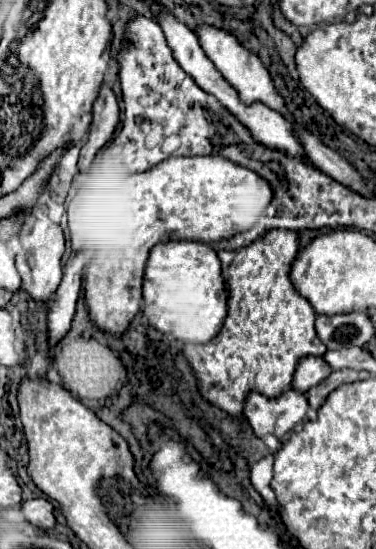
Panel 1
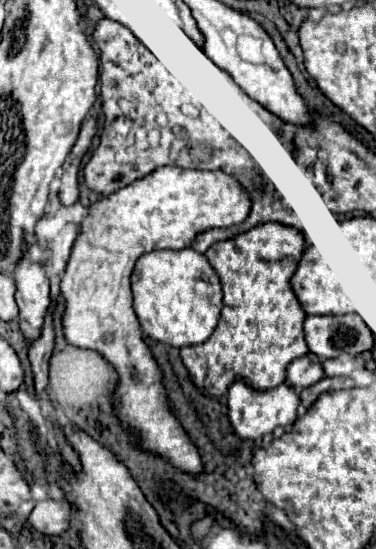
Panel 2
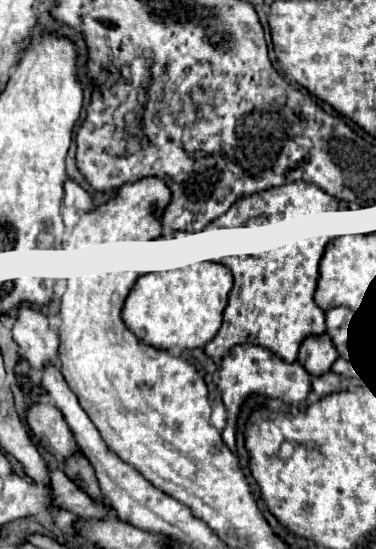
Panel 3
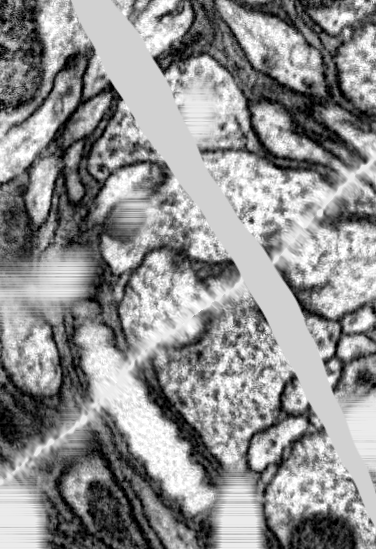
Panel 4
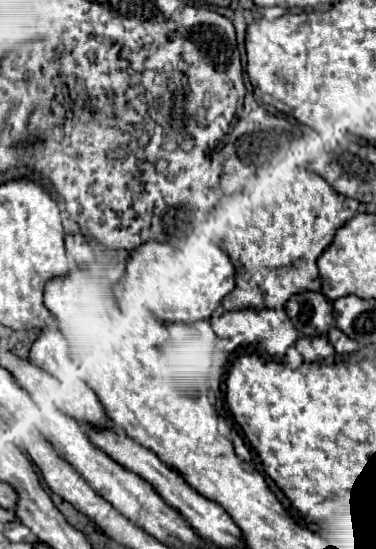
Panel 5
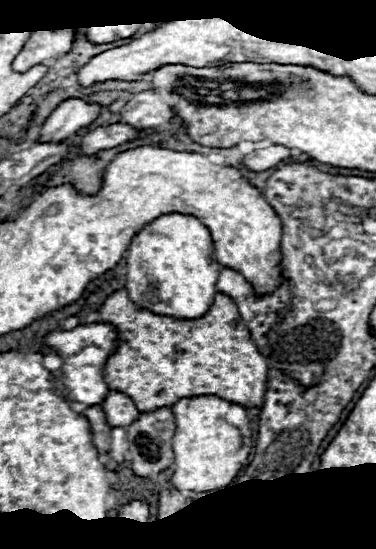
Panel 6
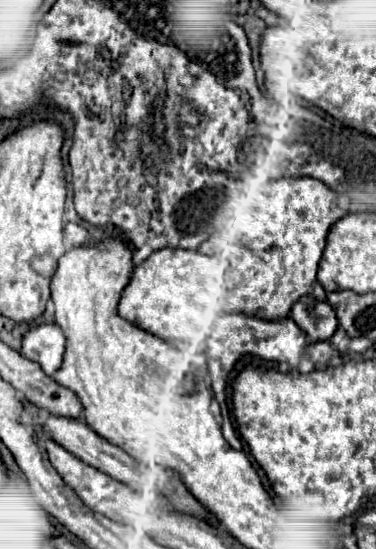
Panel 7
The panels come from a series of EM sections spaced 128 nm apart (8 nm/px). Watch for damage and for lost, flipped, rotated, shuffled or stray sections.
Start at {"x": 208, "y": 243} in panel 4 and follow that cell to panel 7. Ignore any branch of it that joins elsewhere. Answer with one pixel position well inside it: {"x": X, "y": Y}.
{"x": 136, "y": 391}

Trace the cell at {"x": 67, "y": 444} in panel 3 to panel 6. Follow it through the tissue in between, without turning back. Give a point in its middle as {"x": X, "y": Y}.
{"x": 74, "y": 113}

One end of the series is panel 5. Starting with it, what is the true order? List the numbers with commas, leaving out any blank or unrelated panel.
5, 7, 3, 6, 2, 1, 4

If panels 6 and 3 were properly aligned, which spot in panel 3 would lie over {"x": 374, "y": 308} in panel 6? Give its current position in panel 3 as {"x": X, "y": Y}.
{"x": 234, "y": 74}

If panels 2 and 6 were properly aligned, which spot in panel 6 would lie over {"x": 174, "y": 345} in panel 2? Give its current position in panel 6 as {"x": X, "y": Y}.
{"x": 123, "y": 272}

